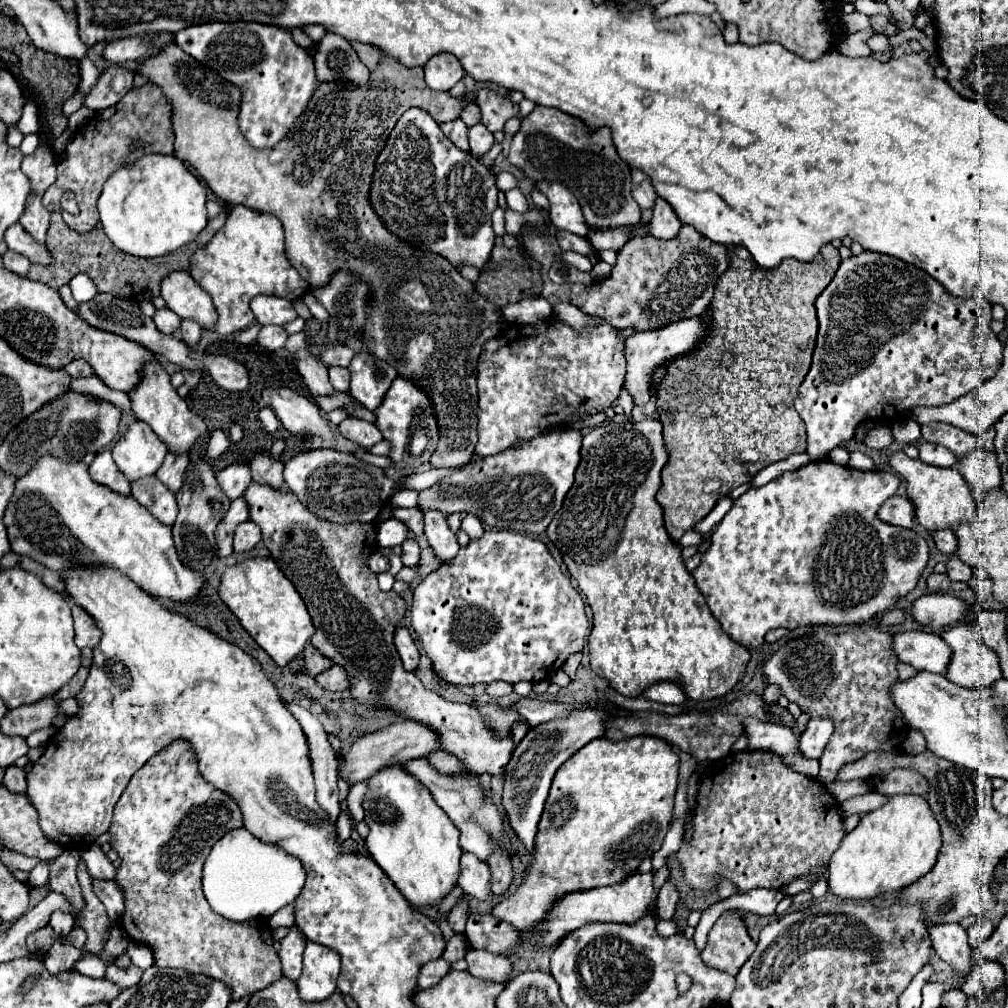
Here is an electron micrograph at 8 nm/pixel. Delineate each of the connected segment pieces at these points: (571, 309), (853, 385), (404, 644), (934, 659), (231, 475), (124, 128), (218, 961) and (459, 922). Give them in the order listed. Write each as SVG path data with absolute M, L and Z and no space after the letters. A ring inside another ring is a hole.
M558 303L556 307L554 307L554 313L560 317L560 319L564 319L566 323L570 323L570 325L574 325L574 329L582 329L590 319L592 319L592 315L584 315L580 309L576 309L572 303Z
M862 251L860 255L852 255L848 259L842 259L832 283L818 297L816 309L818 309L818 319L820 319L816 351L814 351L812 367L810 367L806 379L800 385L798 395L794 399L794 407L796 407L798 415L802 417L802 421L806 423L806 431L808 431L808 449L806 451L810 453L812 459L828 455L842 441L852 439L854 433L856 433L856 427L866 419L878 419L878 421L884 421L884 423L904 421L914 407L918 407L918 405L922 405L922 407L946 405L946 403L962 397L964 393L972 391L974 387L978 387L984 381L984 375L986 375L986 379L990 379L992 375L996 375L996 369L1000 369L1002 345L1000 345L996 333L990 329L990 321L992 321L990 301L986 301L986 297L972 297L972 299L952 297L934 277L928 277L928 273L924 273L916 265L910 265L902 259L896 259L896 257L890 257L890 255L884 255L884 253Z
M398 627L394 631L394 645L398 649L398 655L404 663L404 669L406 671L414 671L418 667L418 661L420 661L420 653L416 649L416 643L412 641L410 633L406 627Z
M904 631L892 639L892 651L900 663L908 663L918 671L944 673L952 655L940 635L926 631Z
M234 463L234 465L224 467L224 469L218 473L218 481L220 481L224 493L226 493L230 499L238 499L238 497L242 497L244 489L246 489L248 483L252 481L252 473L250 473L250 467L248 467L248 465L244 465L244 463Z
M146 83L128 91L120 103L118 111L108 119L92 119L74 133L74 139L66 147L64 159L58 163L58 179L44 193L44 207L48 211L60 211L70 229L78 233L88 233L98 223L96 201L102 193L104 181L122 165L132 163L148 153L174 155L174 131L172 131L172 105L156 83ZM64 191L74 191L80 213L70 215L60 207L60 197Z
M174 741L168 749L156 753L156 757L132 777L114 809L114 821L108 831L112 835L110 845L122 859L114 883L124 891L122 929L128 939L148 945L158 967L186 969L228 983L232 987L232 999L256 993L282 977L280 959L272 947L270 923L266 919L248 919L244 923L228 921L212 911L202 891L202 865L212 845L224 837L224 833L238 827L242 827L238 805L232 797L200 779L192 747L188 747L186 741Z
M460 899L456 903L456 907L450 911L448 915L448 923L452 927L454 933L464 933L464 925L466 925L466 917L468 917L468 909L466 909L466 901Z

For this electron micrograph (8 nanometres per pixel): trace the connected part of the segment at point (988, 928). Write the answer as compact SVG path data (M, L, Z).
M978 917L978 921L968 929L968 937L970 937L970 947L978 949L994 931L994 925L990 919L986 917Z

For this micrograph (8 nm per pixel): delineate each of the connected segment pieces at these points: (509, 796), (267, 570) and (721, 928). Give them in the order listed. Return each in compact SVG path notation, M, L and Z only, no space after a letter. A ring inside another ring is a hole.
M580 709L580 713L572 713L572 717L560 719L560 721L548 721L544 725L530 729L526 737L520 741L520 745L514 749L512 759L508 761L506 773L504 773L502 805L506 809L510 827L516 831L518 839L524 843L526 853L534 851L538 821L540 821L554 773L564 761L568 761L588 741L602 737L602 725L606 719L608 719L608 713L600 713L598 709Z
M254 557L228 567L222 573L218 595L238 617L240 625L274 659L278 667L284 667L288 661L300 655L314 633L314 625L304 601L298 597L294 585L284 577L284 573L280 573L270 557Z
M724 913L708 933L708 945L702 951L704 965L736 975L752 955L756 943L750 939L746 925L734 915Z

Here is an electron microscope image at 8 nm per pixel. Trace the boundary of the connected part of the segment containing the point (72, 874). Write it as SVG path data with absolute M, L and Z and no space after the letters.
M64 851L50 865L50 889L54 893L62 893L70 901L74 915L80 915L86 905L80 883L76 879L78 861L80 861L78 851Z

